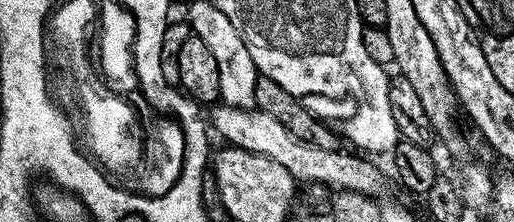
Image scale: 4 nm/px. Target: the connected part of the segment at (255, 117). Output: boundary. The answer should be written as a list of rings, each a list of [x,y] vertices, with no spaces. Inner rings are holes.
[[[219,102],[210,109],[210,112],[209,124],[211,120],[216,134],[224,136],[228,145],[244,148],[247,152],[258,156],[273,158],[273,162],[285,166],[285,170],[289,170],[289,174],[297,182],[303,183],[304,180],[304,185],[307,186],[326,186],[345,192],[362,194],[371,192],[370,166],[365,161],[350,156],[346,150],[337,152],[321,150],[321,146],[313,146],[309,142],[297,138],[297,134],[289,134],[289,130],[285,130],[285,126],[281,126],[281,122],[277,122],[277,118],[273,118],[273,114],[262,110],[234,108]]]

